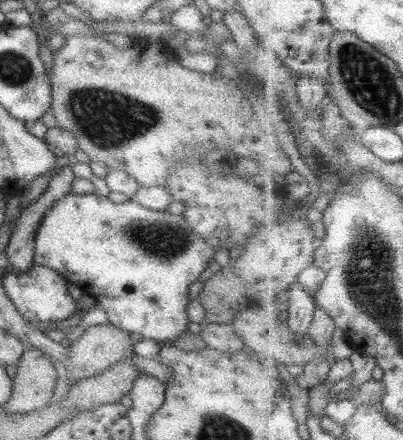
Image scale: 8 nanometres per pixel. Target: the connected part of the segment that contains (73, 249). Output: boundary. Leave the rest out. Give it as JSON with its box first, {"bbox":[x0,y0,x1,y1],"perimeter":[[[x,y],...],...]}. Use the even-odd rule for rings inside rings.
{"bbox":[34,192,216,344],"perimeter":[[[73,192],[55,200],[39,224],[34,245],[35,263],[57,270],[82,288],[108,315],[111,325],[139,337],[166,344],[187,330],[189,285],[214,261],[216,250],[191,229],[185,216],[155,211],[127,200],[114,203],[107,196],[79,195]]]}

